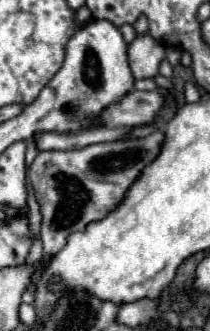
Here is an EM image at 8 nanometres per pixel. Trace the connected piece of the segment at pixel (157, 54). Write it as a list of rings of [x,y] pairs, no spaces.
[[[148,34],[136,36],[136,40],[128,46],[128,60],[136,80],[154,78],[160,62],[164,60],[164,48]]]

